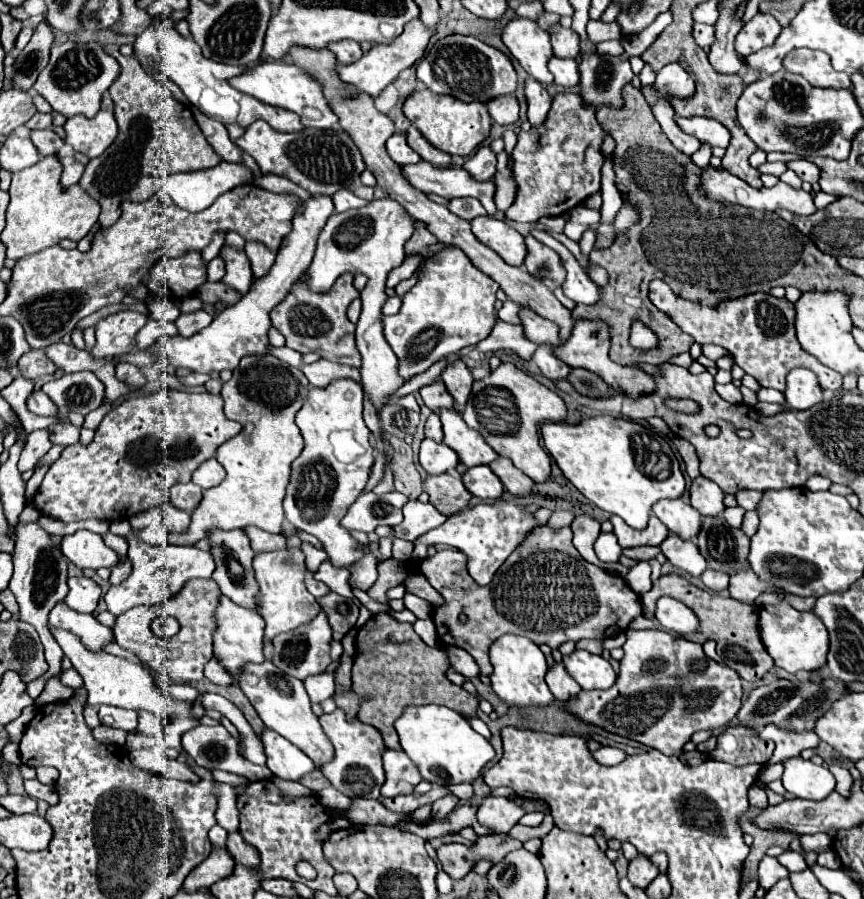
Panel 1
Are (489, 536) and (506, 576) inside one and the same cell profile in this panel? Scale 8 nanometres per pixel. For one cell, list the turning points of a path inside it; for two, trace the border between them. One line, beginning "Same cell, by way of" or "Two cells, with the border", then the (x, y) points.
Two cells, with the border (481, 586), (489, 584), (494, 579), (496, 572), (502, 567), (502, 564), (508, 559), (508, 556), (523, 544)

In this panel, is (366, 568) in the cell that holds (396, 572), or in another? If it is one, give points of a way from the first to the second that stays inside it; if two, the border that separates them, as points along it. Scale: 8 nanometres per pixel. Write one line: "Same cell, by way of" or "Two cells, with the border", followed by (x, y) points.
Two cells, with the border (369, 593), (370, 588), (376, 583), (376, 580), (378, 579), (379, 572), (377, 569), (377, 565), (379, 563)

